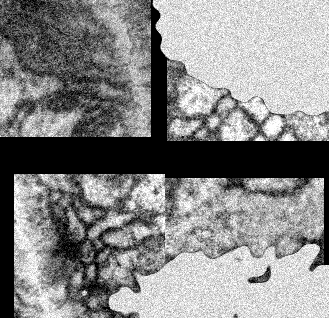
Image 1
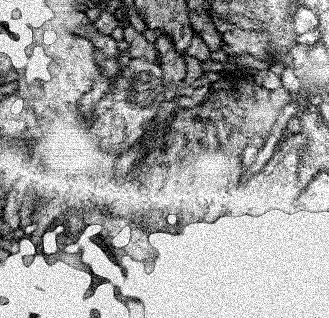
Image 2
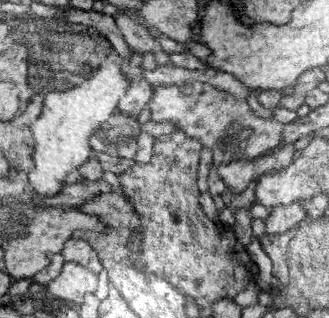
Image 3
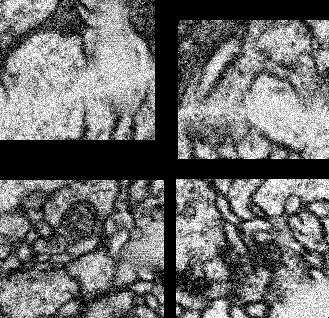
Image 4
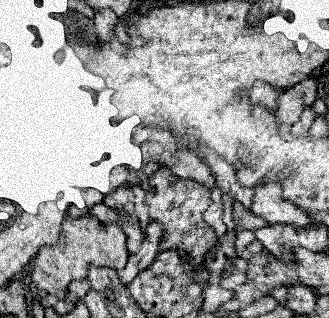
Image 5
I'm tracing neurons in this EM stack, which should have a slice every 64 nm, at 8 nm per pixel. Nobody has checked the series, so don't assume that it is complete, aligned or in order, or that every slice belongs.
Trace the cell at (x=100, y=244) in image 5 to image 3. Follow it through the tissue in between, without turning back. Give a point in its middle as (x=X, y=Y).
(x=30, y=235)

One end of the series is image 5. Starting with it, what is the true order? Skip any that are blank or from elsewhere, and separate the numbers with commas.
5, 4, 1, 2, 3

